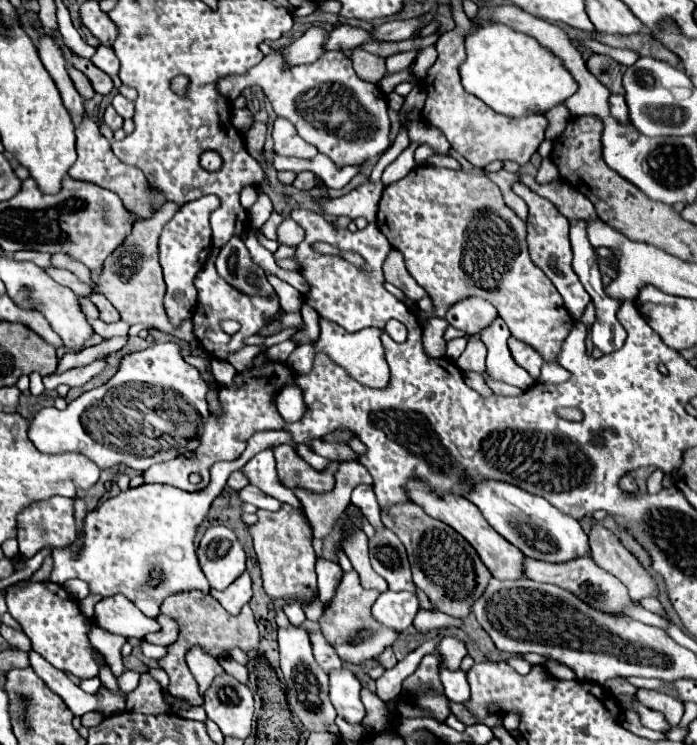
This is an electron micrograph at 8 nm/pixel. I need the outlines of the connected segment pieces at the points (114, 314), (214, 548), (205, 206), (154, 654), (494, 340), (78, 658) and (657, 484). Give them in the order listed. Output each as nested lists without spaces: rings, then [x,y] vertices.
[[[94,296],[93,298],[89,298],[96,306],[98,306],[98,310],[100,310],[100,320],[104,320],[104,322],[118,322],[120,320],[120,314],[118,314],[118,310],[110,304],[110,300],[106,300],[104,296]]]
[[[226,526],[208,528],[196,554],[204,576],[216,590],[224,590],[246,570],[246,552],[236,534]]]
[[[202,196],[198,200],[186,202],[176,216],[162,228],[160,240],[158,240],[158,252],[160,252],[160,266],[164,270],[164,282],[168,286],[164,306],[168,312],[168,318],[174,326],[178,326],[182,320],[190,318],[194,314],[194,304],[198,290],[194,288],[194,276],[202,270],[206,264],[210,252],[212,252],[212,230],[210,230],[210,212],[220,206],[220,200],[216,196]]]
[[[140,640],[140,648],[142,648],[142,654],[144,656],[148,656],[148,658],[154,658],[154,660],[158,660],[158,656],[162,658],[166,652],[166,648],[162,648],[162,646],[152,646],[152,644],[148,644],[146,640]]]
[[[496,318],[488,328],[484,328],[480,332],[480,338],[488,348],[486,374],[492,380],[506,382],[506,384],[518,386],[522,390],[528,390],[534,386],[536,380],[522,366],[518,366],[516,360],[510,356],[510,350],[508,350],[510,332],[502,318]]]
[[[36,582],[26,588],[10,588],[6,592],[8,612],[24,628],[24,634],[32,640],[32,648],[42,654],[52,666],[72,672],[78,678],[98,676],[98,664],[92,656],[92,644],[88,640],[88,626],[78,602],[54,582]]]
[[[656,470],[650,478],[648,478],[648,492],[650,494],[658,494],[664,486],[662,486],[662,480],[664,480],[664,472],[662,470]]]

